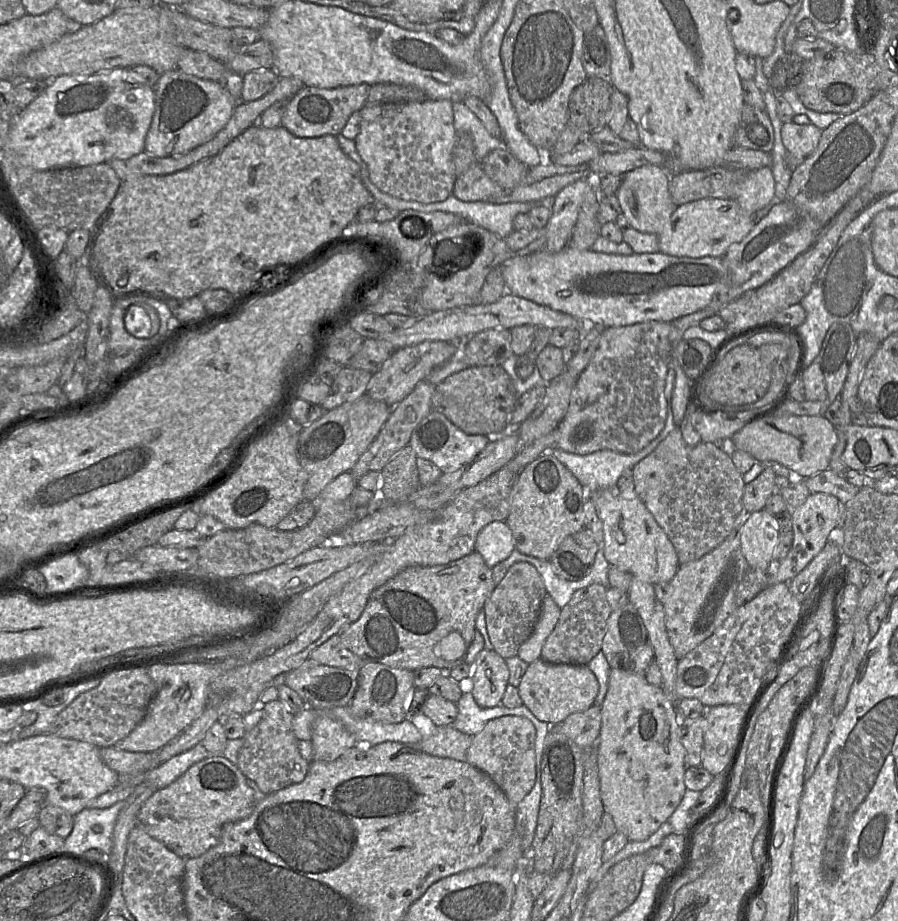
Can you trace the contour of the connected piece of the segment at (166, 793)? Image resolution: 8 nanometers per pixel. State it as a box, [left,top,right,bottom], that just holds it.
[137,755,257,859]

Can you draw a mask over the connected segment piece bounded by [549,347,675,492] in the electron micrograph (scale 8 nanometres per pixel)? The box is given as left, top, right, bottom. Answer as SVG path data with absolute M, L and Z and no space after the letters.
M672 347L672 356L669 362L668 373L665 380L664 396L667 404L667 416L663 429L645 447L633 454L624 454L609 449L599 450L586 455L573 454L561 449L552 448L549 452L577 478L586 492L595 492L601 489L615 489L617 481L624 470L632 469L640 460L649 455L657 445L664 440L667 435L675 428L672 412L672 393L675 381L675 347Z

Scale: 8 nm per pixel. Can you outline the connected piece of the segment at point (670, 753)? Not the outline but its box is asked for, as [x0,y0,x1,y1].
[596,669,686,841]

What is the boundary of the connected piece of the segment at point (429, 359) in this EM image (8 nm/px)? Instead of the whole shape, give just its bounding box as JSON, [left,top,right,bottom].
[366,341,434,407]

